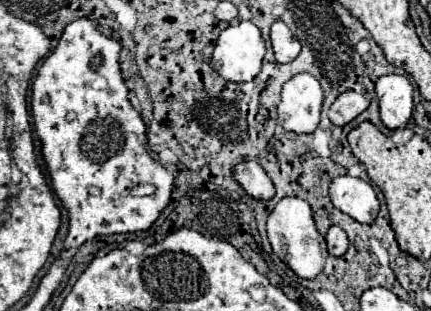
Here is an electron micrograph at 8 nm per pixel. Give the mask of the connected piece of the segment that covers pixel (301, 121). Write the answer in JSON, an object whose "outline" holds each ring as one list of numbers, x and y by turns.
{"outline":[[300,73,282,87,278,117,286,131,314,133,320,123,324,91,316,77]]}

